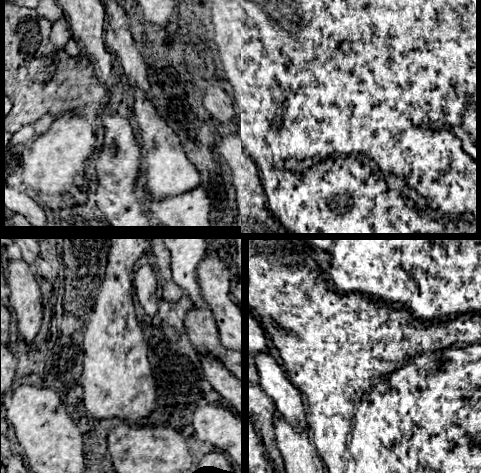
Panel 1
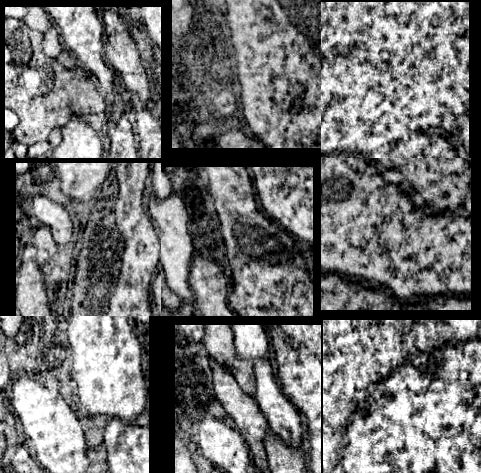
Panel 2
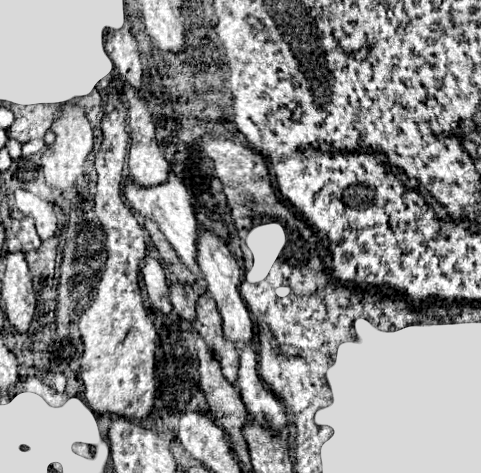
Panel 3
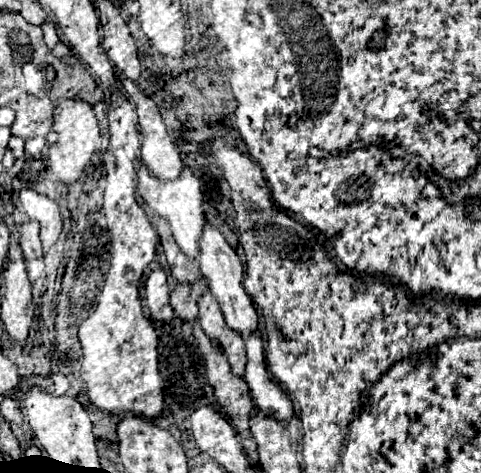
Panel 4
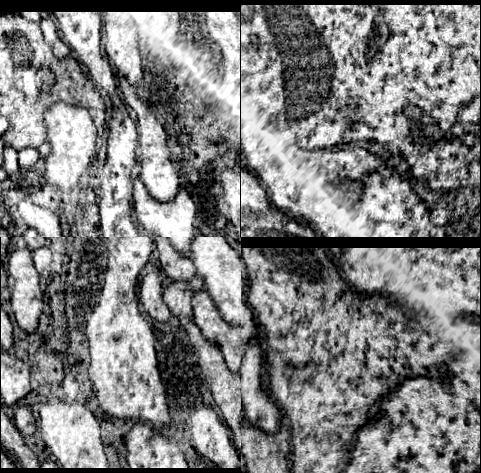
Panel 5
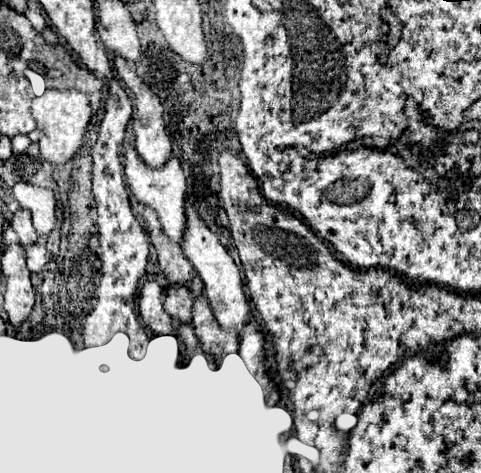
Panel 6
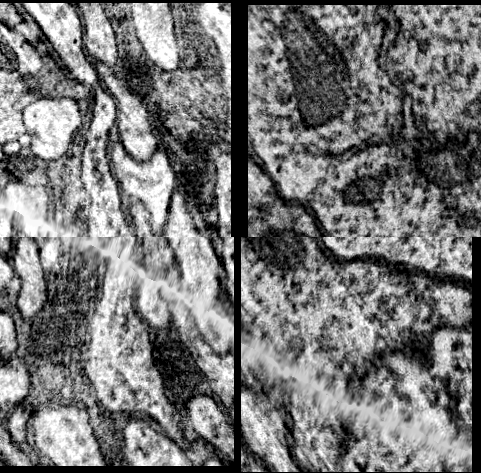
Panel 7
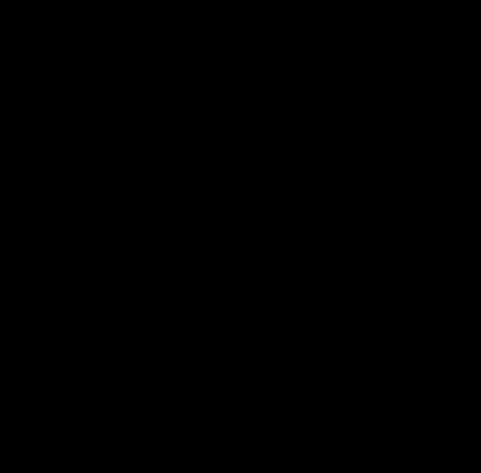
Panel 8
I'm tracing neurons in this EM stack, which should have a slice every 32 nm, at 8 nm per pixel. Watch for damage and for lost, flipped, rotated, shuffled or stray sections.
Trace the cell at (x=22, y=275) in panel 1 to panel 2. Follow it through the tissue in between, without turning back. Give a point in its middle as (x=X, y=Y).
(x=31, y=292)

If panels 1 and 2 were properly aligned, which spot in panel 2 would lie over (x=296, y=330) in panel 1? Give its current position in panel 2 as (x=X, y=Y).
(x=298, y=338)

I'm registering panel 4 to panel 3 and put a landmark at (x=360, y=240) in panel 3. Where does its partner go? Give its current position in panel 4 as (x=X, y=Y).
(x=357, y=233)

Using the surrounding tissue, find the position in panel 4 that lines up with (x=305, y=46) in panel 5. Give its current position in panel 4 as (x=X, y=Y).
(x=317, y=44)

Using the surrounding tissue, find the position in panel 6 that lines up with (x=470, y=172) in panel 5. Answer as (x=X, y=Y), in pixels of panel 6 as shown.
(x=475, y=166)

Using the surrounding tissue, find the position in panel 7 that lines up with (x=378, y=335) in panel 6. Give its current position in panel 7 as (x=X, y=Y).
(x=354, y=327)

